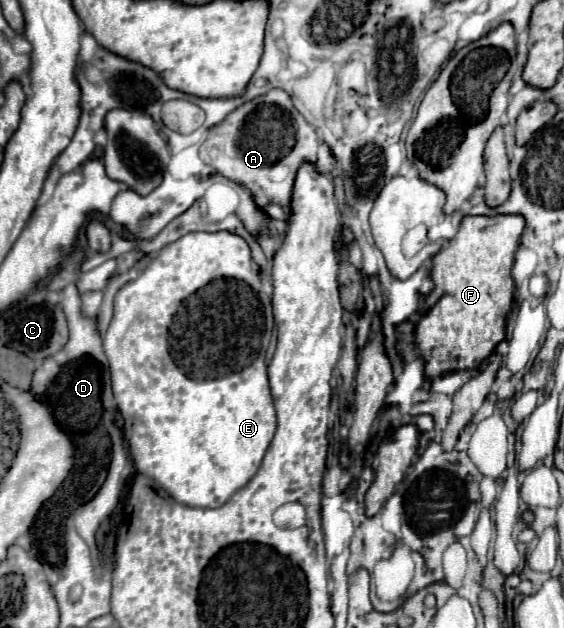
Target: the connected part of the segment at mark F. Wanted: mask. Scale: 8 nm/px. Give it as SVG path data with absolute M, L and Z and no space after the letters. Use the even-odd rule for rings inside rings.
M496 214L496 216L464 216L458 228L458 234L448 242L446 248L442 248L434 258L432 258L432 278L436 280L436 288L426 296L426 310L422 320L416 326L416 342L418 342L418 350L426 362L426 376L430 380L434 380L436 376L444 376L448 372L454 370L464 370L464 368L478 368L482 364L484 358L488 358L494 348L504 340L504 330L506 330L506 314L512 306L514 300L514 278L512 278L512 264L514 264L514 254L518 250L520 244L520 236L524 230L524 218L520 214Z

